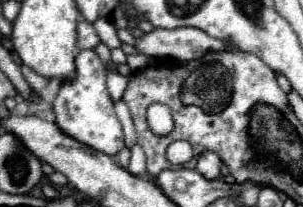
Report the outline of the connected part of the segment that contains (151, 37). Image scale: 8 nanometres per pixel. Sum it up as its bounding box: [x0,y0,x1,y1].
[135,28,229,62]

